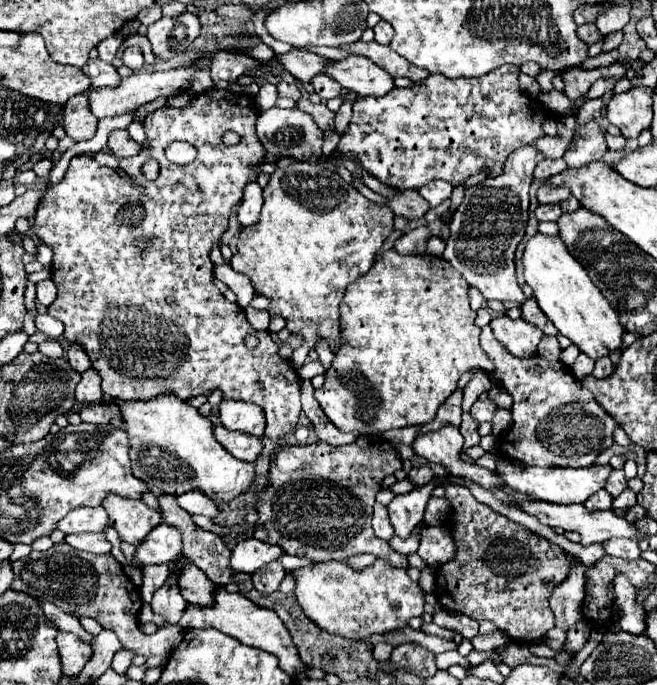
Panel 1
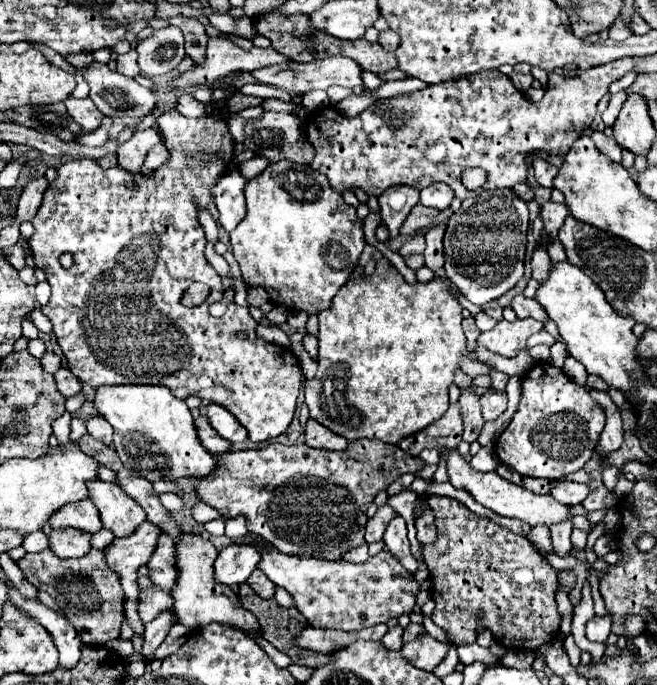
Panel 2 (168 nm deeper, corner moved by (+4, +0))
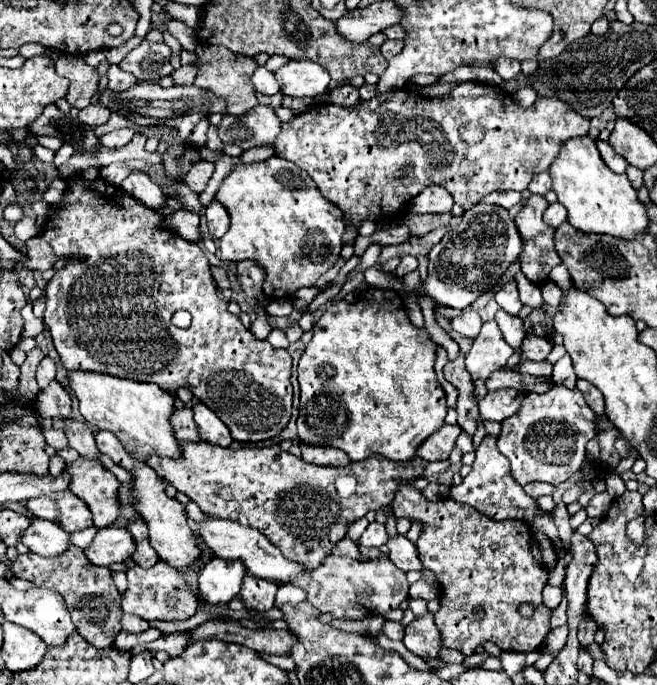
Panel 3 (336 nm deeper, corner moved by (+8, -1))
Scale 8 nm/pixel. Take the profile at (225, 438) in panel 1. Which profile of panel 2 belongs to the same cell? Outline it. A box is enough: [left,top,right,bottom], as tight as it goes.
[195,416,233,454]

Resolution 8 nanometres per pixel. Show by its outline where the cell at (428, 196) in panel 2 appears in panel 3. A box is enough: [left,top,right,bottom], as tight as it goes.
[409,187,453,213]

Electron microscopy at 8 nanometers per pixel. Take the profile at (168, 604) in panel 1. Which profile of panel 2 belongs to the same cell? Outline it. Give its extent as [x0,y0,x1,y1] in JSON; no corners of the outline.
[143,610,175,660]

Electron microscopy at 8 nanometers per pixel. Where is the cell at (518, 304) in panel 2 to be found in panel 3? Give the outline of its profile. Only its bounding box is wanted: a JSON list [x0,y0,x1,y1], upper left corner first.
[495,279,523,315]

